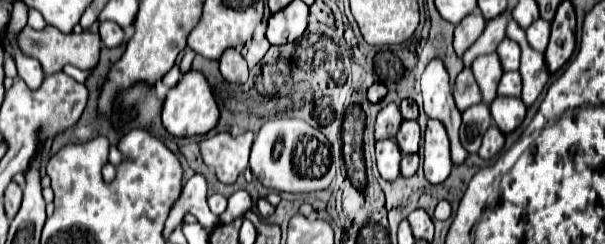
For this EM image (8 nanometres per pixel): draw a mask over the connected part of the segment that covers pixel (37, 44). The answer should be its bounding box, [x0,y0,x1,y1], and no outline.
[17,26,99,74]

